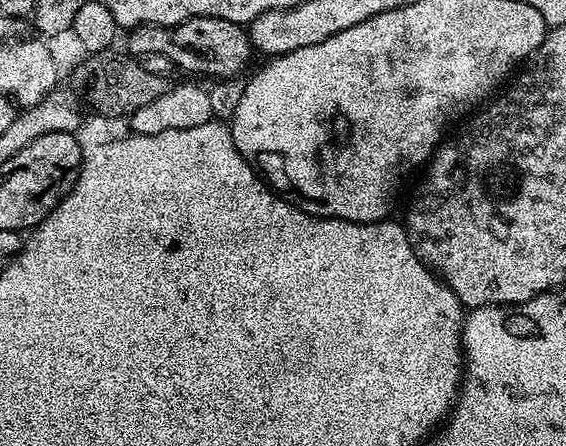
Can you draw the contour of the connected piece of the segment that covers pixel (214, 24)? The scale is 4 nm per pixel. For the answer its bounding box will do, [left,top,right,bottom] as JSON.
[127,16,255,80]

